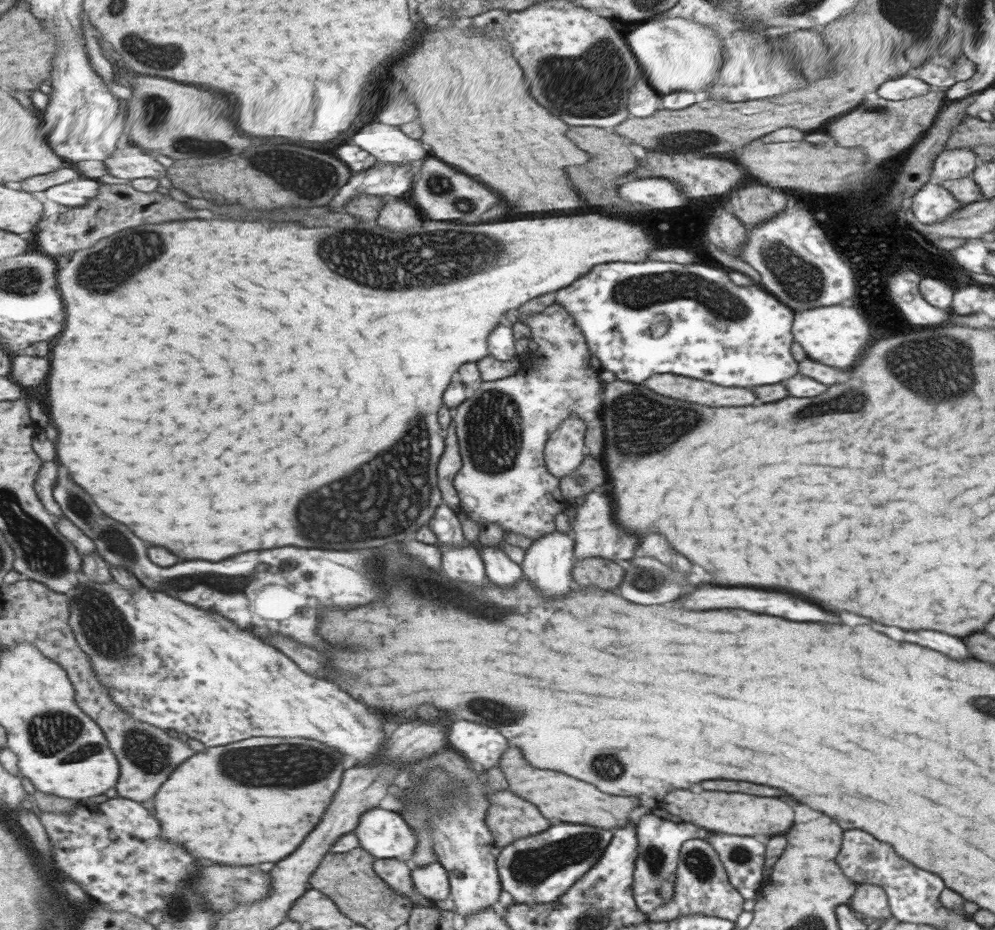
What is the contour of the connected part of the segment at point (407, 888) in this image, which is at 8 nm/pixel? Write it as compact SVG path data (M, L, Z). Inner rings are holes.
M373 859L373 869L376 876L381 878L384 884L390 886L390 889L401 893L411 899L412 906L423 905L429 907L433 902L427 900L425 896L415 892L410 880L411 865L406 860L400 859Z

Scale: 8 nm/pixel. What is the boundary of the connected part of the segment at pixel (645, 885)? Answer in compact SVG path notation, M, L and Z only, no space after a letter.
M651 814L639 818L636 830L637 852L641 852L641 856L636 860L635 874L632 876L632 896L637 910L646 914L673 897L674 872L677 871L680 847L691 839L706 841L707 836L715 832L697 828L693 824L673 823Z

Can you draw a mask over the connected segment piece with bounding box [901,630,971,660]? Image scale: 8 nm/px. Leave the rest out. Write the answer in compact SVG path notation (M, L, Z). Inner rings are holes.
M931 630L929 632L901 632L901 634L903 634L901 640L919 644L925 648L933 648L935 652L941 652L943 656L949 656L951 660L965 660L971 657L962 640L951 638L947 634L939 634Z

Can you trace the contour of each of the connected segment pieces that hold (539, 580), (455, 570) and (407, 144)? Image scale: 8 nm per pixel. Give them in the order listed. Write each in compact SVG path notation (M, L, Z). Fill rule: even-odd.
M570 531L567 532L549 532L541 536L539 539L533 540L528 546L523 560L520 563L522 576L527 578L529 586L535 588L541 596L545 598L557 598L557 596L565 596L571 592L573 564L573 540Z
M465 542L463 546L439 544L441 570L453 582L468 583L471 588L481 588L487 582L483 562L477 545Z
M385 124L363 126L351 136L351 142L383 164L411 164L427 156L427 148L419 140Z

